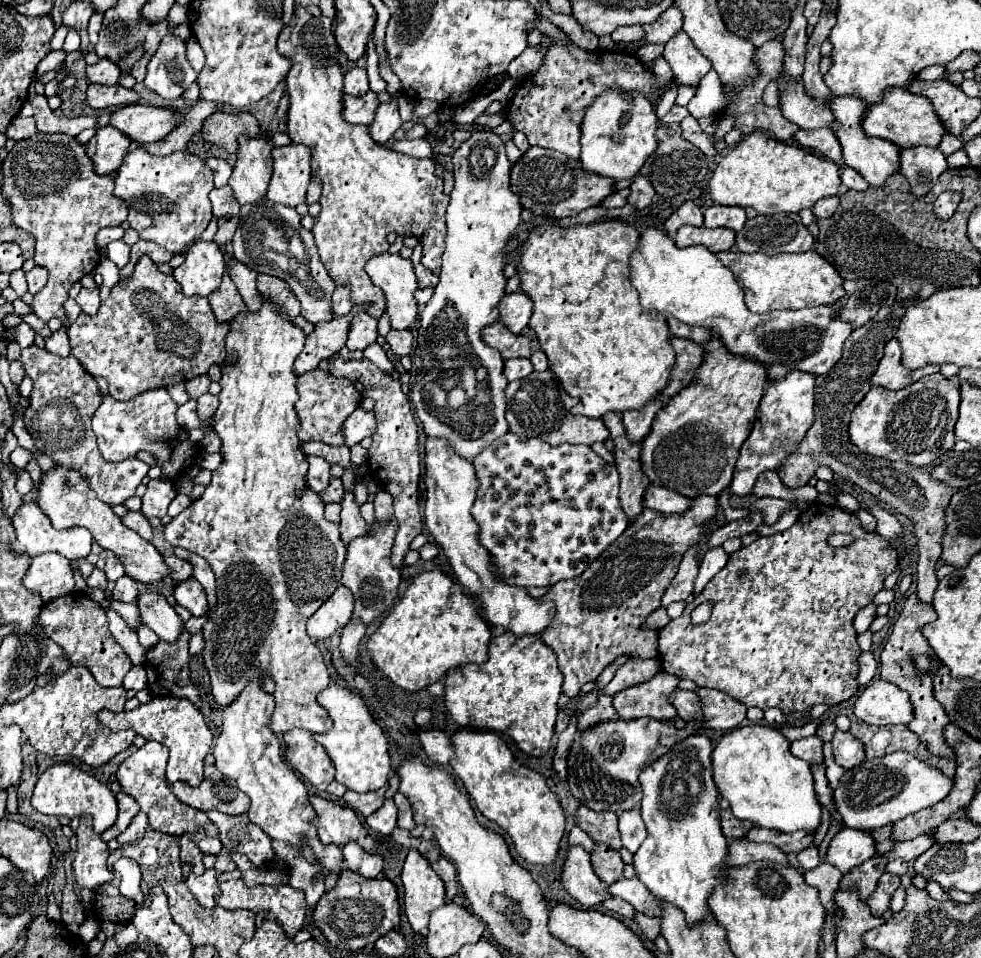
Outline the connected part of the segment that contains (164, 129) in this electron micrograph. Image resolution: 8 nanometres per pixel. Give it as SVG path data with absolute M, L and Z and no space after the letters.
M128 104L112 112L110 126L126 134L132 142L148 144L158 142L182 122L178 112L154 108L146 104Z

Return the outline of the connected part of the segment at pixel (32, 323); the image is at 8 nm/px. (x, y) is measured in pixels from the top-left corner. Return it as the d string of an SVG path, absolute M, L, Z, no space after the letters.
M28 314L28 316L24 316L22 318L36 334L40 334L42 338L50 338L52 336L52 332L50 332L50 328L48 328L48 324L44 322L44 320L40 320L38 316L34 316L34 314Z

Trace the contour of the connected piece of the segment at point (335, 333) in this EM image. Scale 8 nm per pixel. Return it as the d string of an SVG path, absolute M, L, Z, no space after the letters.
M356 304L348 316L334 318L326 324L316 324L314 332L306 336L304 350L294 364L296 376L302 376L306 372L316 370L322 360L328 360L330 356L340 352L340 348L346 344L346 334L348 334L348 326L350 326L352 316L358 312L364 312L364 310L366 310L366 306Z

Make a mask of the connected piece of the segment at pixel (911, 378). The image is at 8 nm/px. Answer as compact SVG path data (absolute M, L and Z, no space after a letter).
M892 338L884 348L884 358L880 360L878 370L872 376L872 384L888 388L888 390L902 390L902 388L910 386L912 382L916 382L928 374L940 372L940 366L926 366L920 370L904 368L900 358L902 358L900 344L896 338Z

